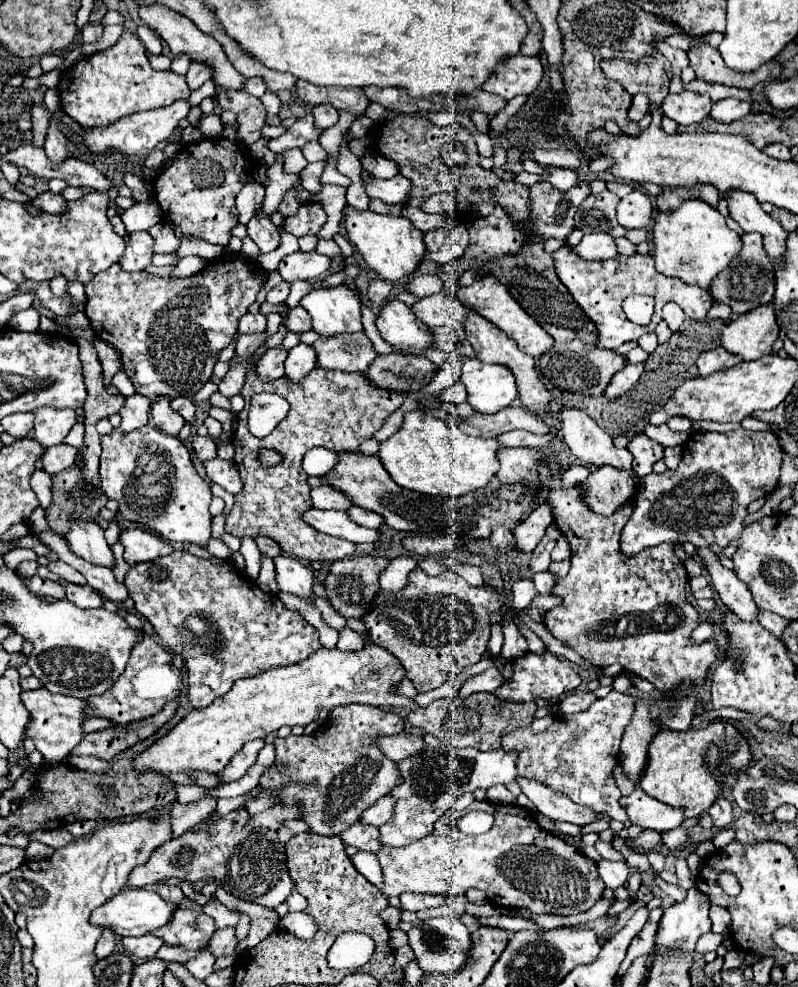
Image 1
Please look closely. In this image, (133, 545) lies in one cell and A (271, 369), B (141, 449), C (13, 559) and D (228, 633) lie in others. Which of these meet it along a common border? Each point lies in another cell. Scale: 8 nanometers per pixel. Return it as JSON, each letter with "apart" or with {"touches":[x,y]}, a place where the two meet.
{"A":"apart","B":{"touches":[157,535]},"C":"apart","D":{"touches":[152,560]}}

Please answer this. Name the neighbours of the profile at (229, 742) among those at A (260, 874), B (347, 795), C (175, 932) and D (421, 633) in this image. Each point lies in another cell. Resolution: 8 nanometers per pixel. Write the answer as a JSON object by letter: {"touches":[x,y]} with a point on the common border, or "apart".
{"A":"apart","B":{"touches":[359,703]},"C":"apart","D":{"touches":[392,654]}}

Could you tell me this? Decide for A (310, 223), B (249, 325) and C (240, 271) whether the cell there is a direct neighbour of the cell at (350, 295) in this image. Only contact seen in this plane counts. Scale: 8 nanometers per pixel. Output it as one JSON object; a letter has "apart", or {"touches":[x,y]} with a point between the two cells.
{"A":"apart","B":"apart","C":"apart"}

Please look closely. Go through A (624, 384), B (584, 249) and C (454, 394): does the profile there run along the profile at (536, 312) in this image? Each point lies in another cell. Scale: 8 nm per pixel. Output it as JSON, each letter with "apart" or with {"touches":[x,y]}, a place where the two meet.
{"A":{"touches":[612,377]},"B":"apart","C":"apart"}

